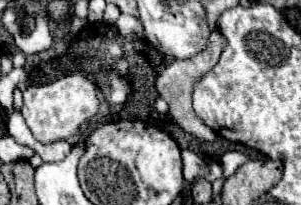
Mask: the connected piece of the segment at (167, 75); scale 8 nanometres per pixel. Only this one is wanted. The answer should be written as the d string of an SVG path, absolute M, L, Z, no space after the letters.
M205 53L195 55L193 59L177 59L177 63L167 63L157 79L157 93L169 103L169 113L173 121L187 133L195 135L201 141L213 141L215 131L209 129L191 107L193 83L205 73Z

